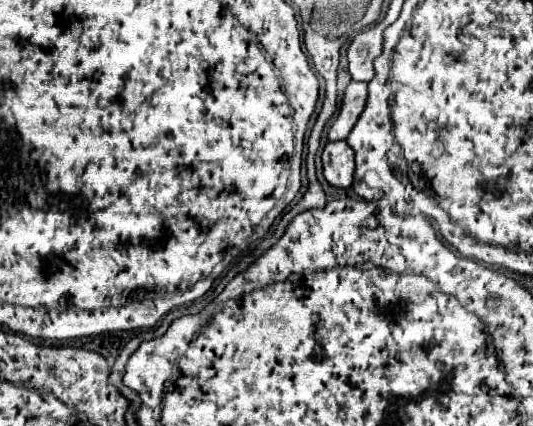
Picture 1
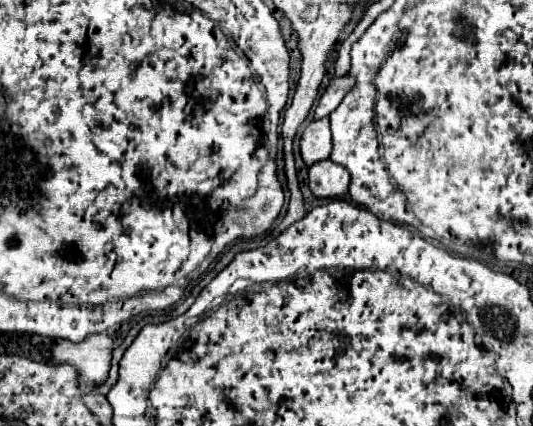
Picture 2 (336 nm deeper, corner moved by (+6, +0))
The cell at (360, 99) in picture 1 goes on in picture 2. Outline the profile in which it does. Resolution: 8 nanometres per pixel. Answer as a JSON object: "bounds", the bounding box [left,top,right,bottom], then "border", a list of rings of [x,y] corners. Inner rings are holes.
{"bounds":[300,117,332,167],"border":[[[328,117],[312,121],[300,137],[300,153],[304,163],[310,167],[316,161],[328,159],[330,151],[332,151],[332,137],[330,137]]]}

